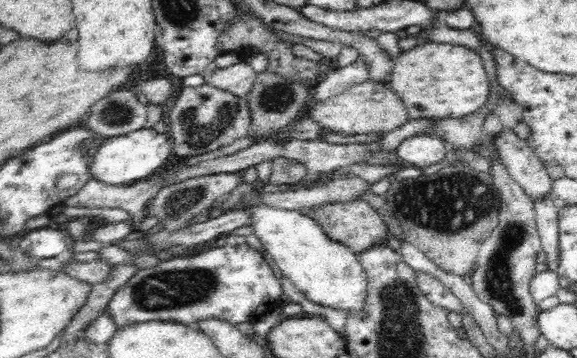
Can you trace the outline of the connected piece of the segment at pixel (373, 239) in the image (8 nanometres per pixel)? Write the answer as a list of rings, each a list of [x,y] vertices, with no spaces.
[[[362,199],[316,205],[312,207],[312,214],[310,214],[310,216],[312,216],[320,225],[320,228],[323,228],[323,231],[332,238],[332,240],[341,242],[352,249],[352,252],[357,255],[372,245],[386,243],[388,233],[386,223],[383,221],[380,213],[376,212],[376,209],[372,208],[372,205]]]

